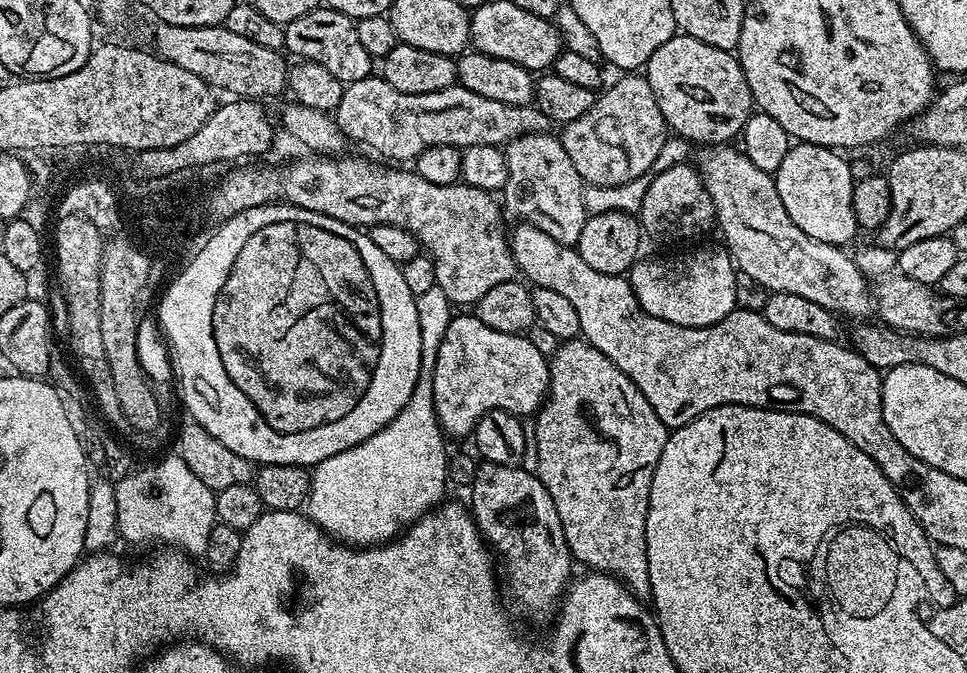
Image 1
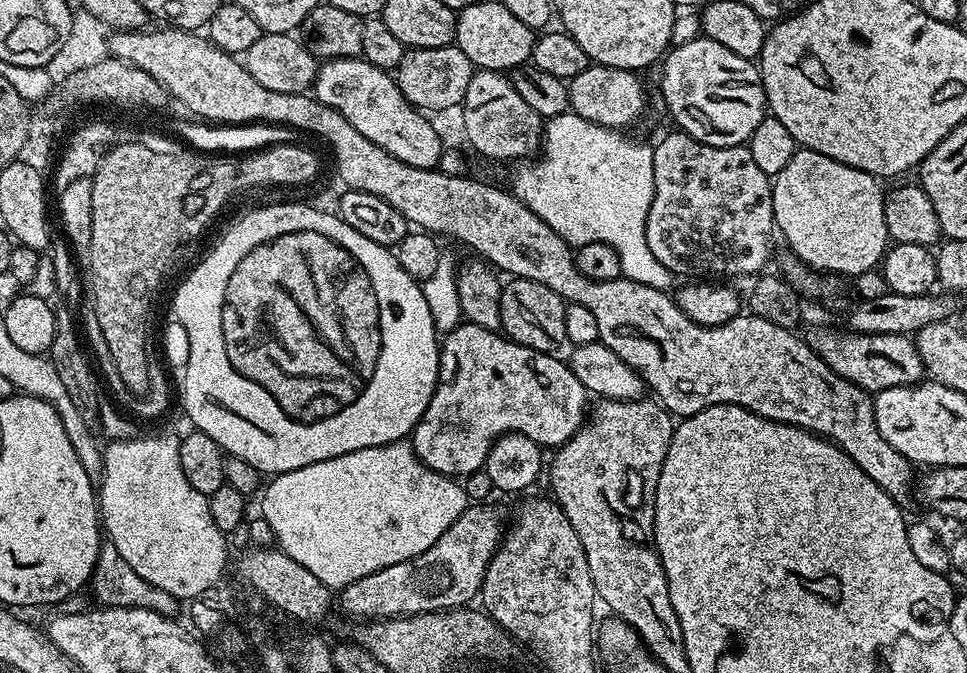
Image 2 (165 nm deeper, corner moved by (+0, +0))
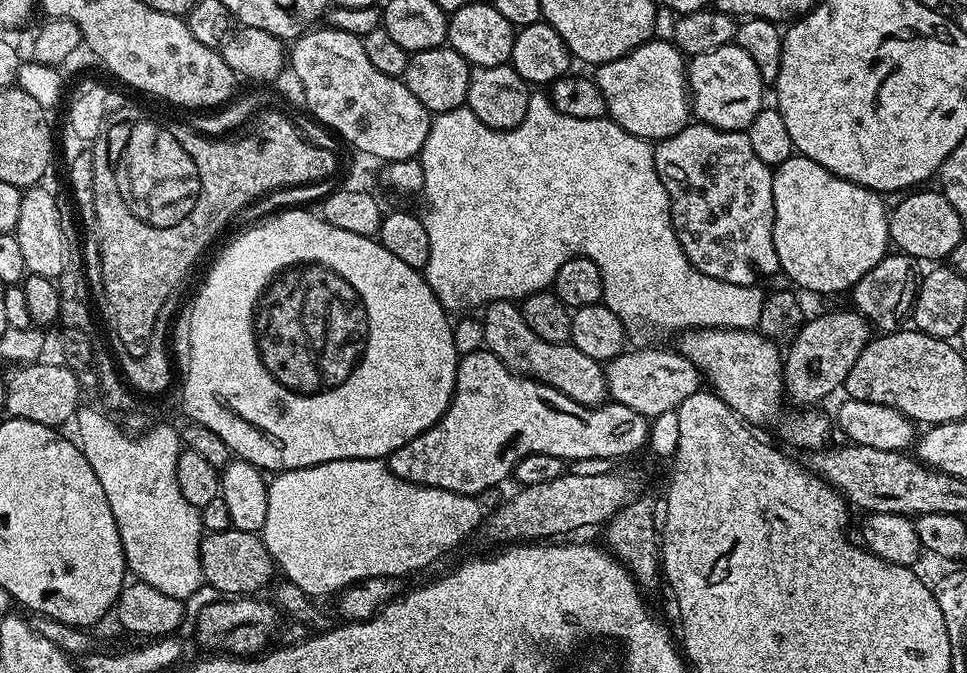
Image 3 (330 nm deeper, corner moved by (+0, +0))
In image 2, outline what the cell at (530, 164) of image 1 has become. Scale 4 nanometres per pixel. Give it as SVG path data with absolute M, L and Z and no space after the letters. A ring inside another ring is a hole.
M473 71L462 105L463 112L464 136L472 143L474 151L484 156L509 156L516 161L535 157L541 151L545 117L523 100L522 94L514 90L511 79L505 73Z

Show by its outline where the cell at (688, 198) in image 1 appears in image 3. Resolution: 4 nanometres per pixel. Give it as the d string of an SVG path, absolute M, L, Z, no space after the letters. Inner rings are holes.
M690 122L678 134L674 134L670 138L659 141L654 148L656 154L656 169L658 170L658 178L662 182L662 186L666 186L666 194L670 198L670 206L672 207L672 225L676 228L676 237L682 246L682 250L686 254L686 258L694 265L702 274L706 274L710 278L718 278L722 282L730 282L731 284L751 284L755 285L759 276L772 276L780 272L780 263L778 262L778 254L774 250L774 242L772 241L772 231L774 230L774 190L772 189L772 173L773 169L766 163L762 162L762 158L758 158L758 154L754 154L754 149L750 146L750 138L747 131L727 132L721 128L715 128L709 124L701 124L699 122Z

